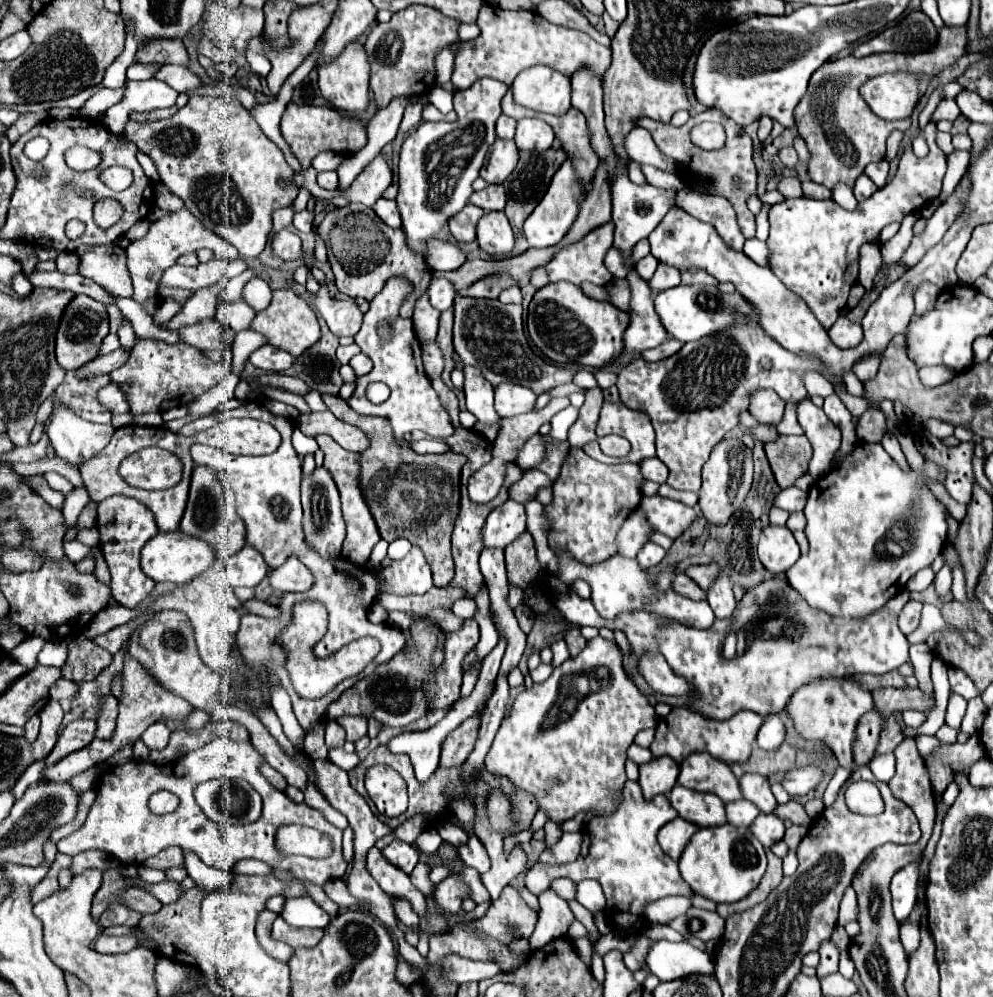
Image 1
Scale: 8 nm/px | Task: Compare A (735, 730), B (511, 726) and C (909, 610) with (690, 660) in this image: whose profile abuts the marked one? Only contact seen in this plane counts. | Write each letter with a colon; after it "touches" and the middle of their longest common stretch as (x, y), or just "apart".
A: touches (718, 719)
B: touches (623, 667)
C: touches (898, 617)

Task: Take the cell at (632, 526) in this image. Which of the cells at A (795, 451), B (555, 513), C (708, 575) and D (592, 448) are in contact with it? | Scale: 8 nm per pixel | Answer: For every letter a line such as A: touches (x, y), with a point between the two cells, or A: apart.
A: apart
B: touches (618, 529)
C: apart
D: apart

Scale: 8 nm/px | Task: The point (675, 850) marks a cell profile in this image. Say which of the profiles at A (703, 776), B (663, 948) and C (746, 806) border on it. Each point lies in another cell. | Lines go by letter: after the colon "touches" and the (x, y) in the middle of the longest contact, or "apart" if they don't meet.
A: apart
B: apart
C: apart

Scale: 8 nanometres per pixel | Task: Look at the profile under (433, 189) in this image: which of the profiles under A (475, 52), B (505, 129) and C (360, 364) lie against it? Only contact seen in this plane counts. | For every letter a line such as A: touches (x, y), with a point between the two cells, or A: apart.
A: touches (481, 78)
B: touches (495, 126)
C: apart

